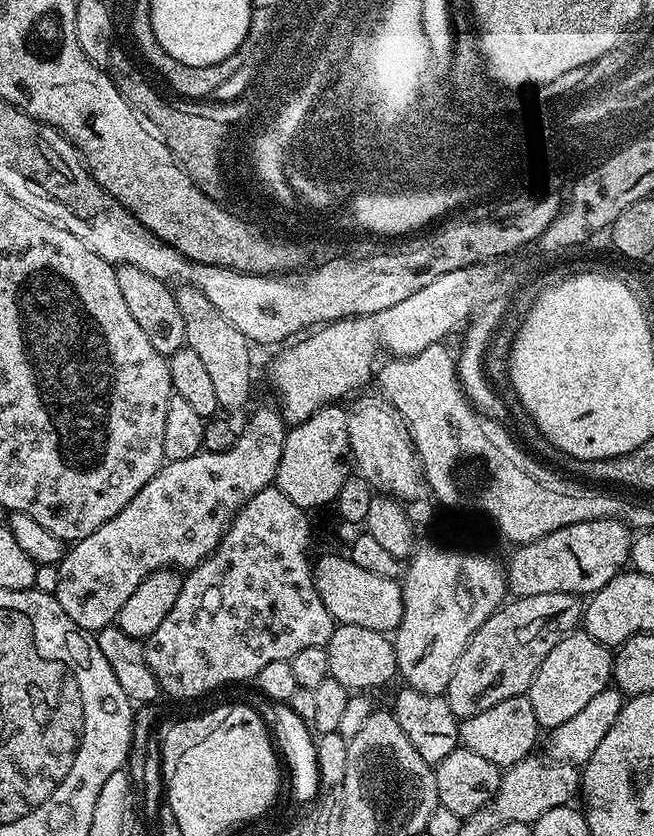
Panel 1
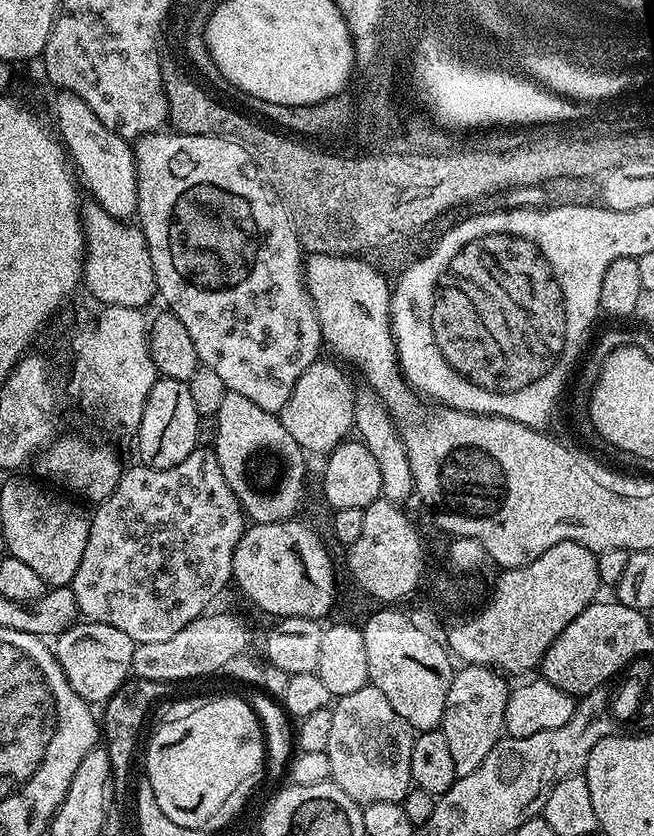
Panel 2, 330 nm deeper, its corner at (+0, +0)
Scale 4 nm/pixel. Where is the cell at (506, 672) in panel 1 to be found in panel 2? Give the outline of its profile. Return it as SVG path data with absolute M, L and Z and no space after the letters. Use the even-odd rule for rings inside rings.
M469 664L461 669L461 672L460 669L453 671L442 725L457 777L474 774L474 770L486 762L486 754L490 754L490 750L494 750L496 743L505 735L504 719L510 691L510 684L504 681L507 679L495 668Z

